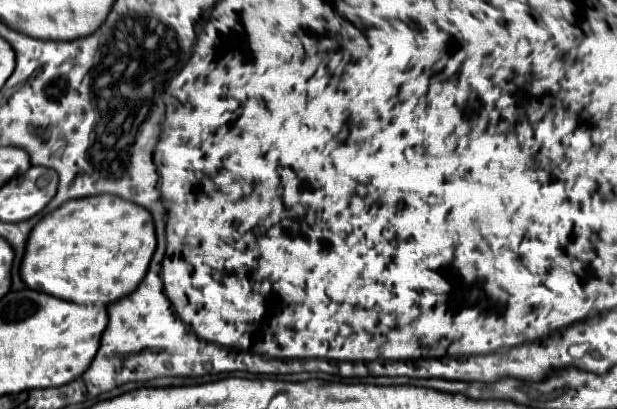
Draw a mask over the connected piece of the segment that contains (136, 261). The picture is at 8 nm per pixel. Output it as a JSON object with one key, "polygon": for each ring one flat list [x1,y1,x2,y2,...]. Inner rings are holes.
{"polygon":[[117,195,71,199,47,213,31,231,21,277,29,289,83,305,109,305,133,293,155,253,155,225,145,207]]}

